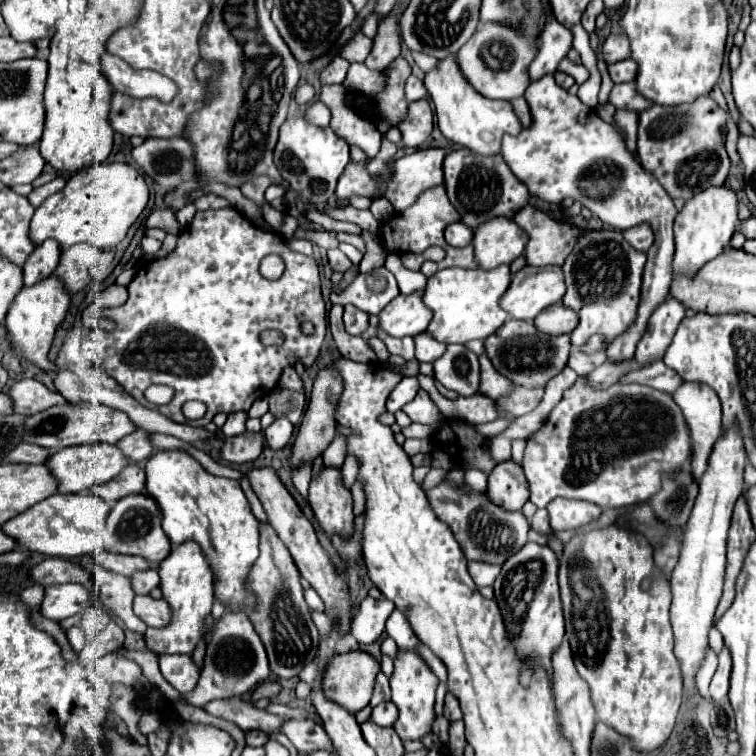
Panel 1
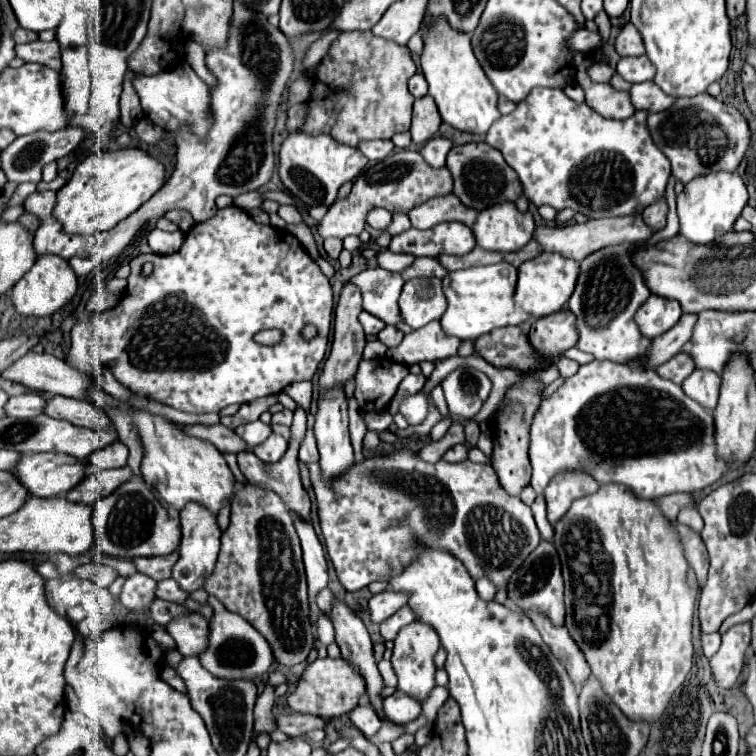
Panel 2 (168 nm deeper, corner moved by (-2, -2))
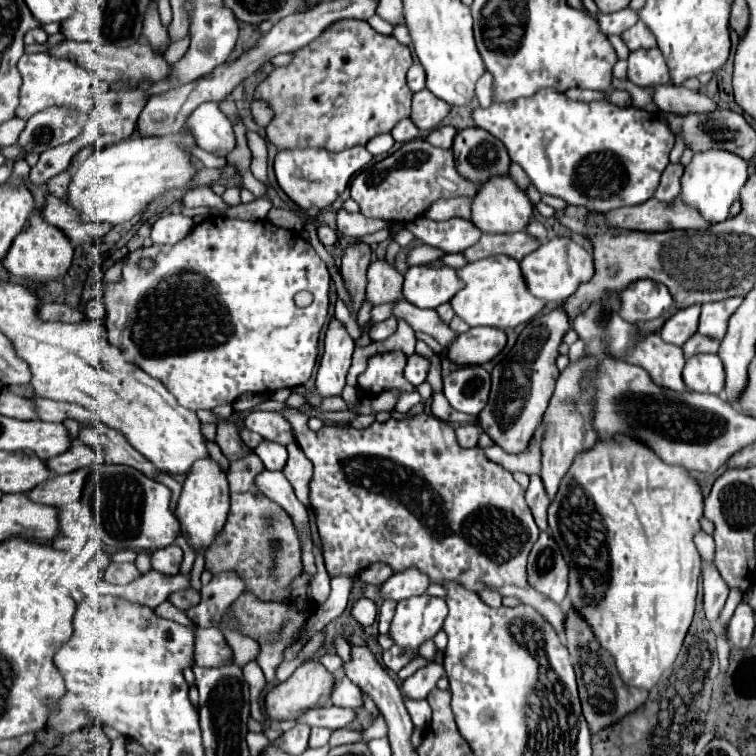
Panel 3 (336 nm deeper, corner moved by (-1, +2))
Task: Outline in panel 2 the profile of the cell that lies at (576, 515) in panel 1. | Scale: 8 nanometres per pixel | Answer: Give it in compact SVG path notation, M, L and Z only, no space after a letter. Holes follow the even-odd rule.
M565 470L557 476L553 476L553 480L547 484L545 488L545 500L547 500L547 518L551 524L555 524L555 520L559 520L559 516L563 516L563 512L567 512L567 506L571 506L571 502L583 494L591 494L595 492L595 488L599 488L597 480L587 474L587 472L579 472L579 470Z

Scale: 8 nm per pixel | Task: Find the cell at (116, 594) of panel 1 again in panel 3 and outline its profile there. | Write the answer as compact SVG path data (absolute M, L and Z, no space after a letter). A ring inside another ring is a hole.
M150 570L146 574L140 574L138 580L124 584L124 586L112 586L104 582L104 592L128 602L136 602L148 608L156 608L158 604L162 604L170 592L176 592L180 588L188 588L190 586L190 578L176 574L176 576L168 576L156 570Z

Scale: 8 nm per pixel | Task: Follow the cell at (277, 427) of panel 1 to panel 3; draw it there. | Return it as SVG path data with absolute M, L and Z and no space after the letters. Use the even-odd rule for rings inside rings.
M264 440L262 444L258 444L258 448L254 448L254 452L260 456L266 470L282 470L286 466L288 452L286 452L286 446L282 446L282 444Z

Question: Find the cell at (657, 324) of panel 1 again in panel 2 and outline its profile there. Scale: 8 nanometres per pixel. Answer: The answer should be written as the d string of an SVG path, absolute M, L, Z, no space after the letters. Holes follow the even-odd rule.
M651 294L635 312L635 324L639 326L643 336L657 338L669 328L673 328L681 318L681 314L683 312L677 300L667 300L663 296Z

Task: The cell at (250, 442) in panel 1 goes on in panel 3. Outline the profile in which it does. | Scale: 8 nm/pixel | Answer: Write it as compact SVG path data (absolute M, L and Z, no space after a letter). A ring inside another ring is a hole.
M252 412L244 420L244 428L260 434L266 440L274 440L284 446L294 442L290 424L278 412Z

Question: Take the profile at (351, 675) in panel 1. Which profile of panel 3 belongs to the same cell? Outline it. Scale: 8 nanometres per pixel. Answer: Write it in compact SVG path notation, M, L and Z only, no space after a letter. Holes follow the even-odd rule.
M318 658L302 662L296 672L282 684L276 684L266 694L266 710L268 716L274 720L296 720L300 714L304 714L310 708L320 708L330 702L330 692L334 690L334 676L324 668L324 664Z

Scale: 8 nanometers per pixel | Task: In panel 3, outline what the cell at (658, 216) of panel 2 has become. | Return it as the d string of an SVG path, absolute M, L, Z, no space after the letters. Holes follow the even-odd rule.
M668 164L668 168L662 174L662 180L660 180L660 186L658 186L654 198L660 202L672 202L680 194L682 172L684 172L684 168L680 164Z

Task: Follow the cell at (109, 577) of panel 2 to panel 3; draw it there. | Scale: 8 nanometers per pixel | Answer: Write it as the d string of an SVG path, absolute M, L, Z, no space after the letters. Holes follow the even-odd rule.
M108 564L106 568L106 574L104 574L104 580L110 582L110 584L128 584L132 580L138 578L138 570L134 564Z

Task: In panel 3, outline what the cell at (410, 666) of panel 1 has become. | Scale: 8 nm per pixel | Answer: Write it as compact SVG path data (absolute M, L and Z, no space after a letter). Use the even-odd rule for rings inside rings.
M414 596L400 600L390 626L390 636L396 646L412 654L412 660L420 656L420 646L432 640L438 630L442 630L444 618L448 616L448 606L444 598Z

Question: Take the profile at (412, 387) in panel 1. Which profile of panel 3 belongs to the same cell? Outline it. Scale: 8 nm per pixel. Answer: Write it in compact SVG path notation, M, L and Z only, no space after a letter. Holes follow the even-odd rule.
M414 354L408 358L408 364L404 368L404 378L414 386L418 388L424 380L426 380L426 374L428 374L428 360Z

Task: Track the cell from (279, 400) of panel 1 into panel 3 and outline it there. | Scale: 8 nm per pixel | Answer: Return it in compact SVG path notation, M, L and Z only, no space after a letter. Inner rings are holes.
M296 408L280 410L280 414L290 420L290 426L294 426L294 440L314 464L310 504L316 514L324 562L330 576L348 576L356 580L364 568L376 562L388 564L394 574L404 572L406 568L418 568L436 582L456 580L474 592L492 588L502 596L516 596L520 604L532 606L552 624L558 636L564 638L568 612L538 594L526 580L526 558L538 540L540 530L524 500L524 490L506 468L490 462L482 448L460 448L454 428L424 412L406 420L390 418L384 424L374 422L364 430L352 426L324 426L318 432L312 432L306 426L306 414Z

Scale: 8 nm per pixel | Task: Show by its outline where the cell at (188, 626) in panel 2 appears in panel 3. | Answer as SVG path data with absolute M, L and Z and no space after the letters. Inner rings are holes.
M194 626L194 664L196 666L224 666L232 656L232 648L224 640L222 632L214 628L198 628Z

